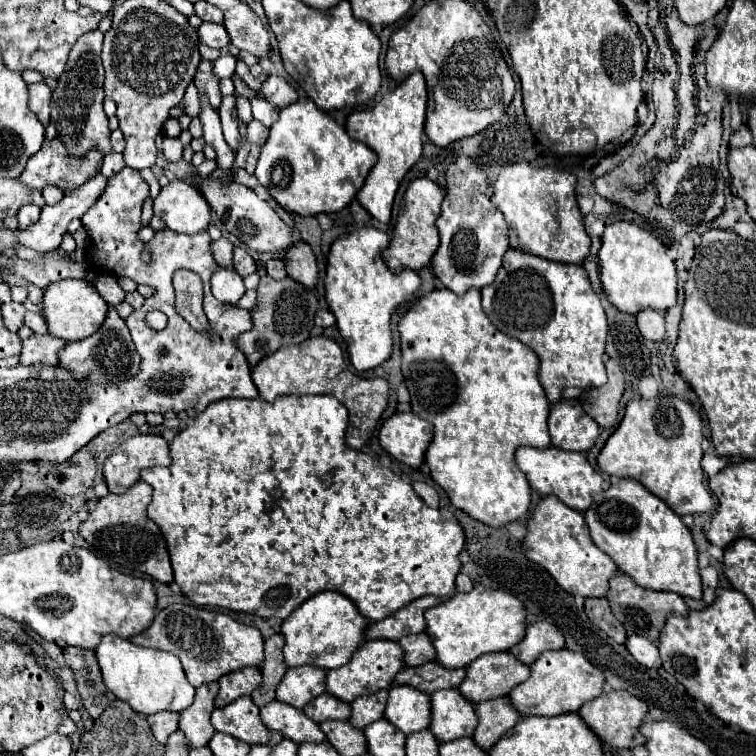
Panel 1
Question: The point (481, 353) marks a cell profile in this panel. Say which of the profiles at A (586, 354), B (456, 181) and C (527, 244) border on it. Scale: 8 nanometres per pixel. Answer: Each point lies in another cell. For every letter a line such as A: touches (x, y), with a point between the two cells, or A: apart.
A: touches (520, 341)
B: touches (465, 293)
C: apart

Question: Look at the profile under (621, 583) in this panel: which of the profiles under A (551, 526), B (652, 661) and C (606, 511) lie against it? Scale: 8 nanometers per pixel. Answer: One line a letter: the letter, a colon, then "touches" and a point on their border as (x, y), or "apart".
A: touches (608, 583)
B: touches (641, 636)
C: touches (647, 587)

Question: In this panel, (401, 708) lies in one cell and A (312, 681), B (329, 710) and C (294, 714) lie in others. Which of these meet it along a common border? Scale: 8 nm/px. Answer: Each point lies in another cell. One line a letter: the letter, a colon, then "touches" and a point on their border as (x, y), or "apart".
A: apart
B: apart
C: apart

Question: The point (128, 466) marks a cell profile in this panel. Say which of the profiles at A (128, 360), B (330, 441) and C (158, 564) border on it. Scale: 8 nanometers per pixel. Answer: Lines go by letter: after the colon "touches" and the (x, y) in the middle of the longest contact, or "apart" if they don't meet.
A: apart
B: touches (158, 465)
C: touches (126, 490)

